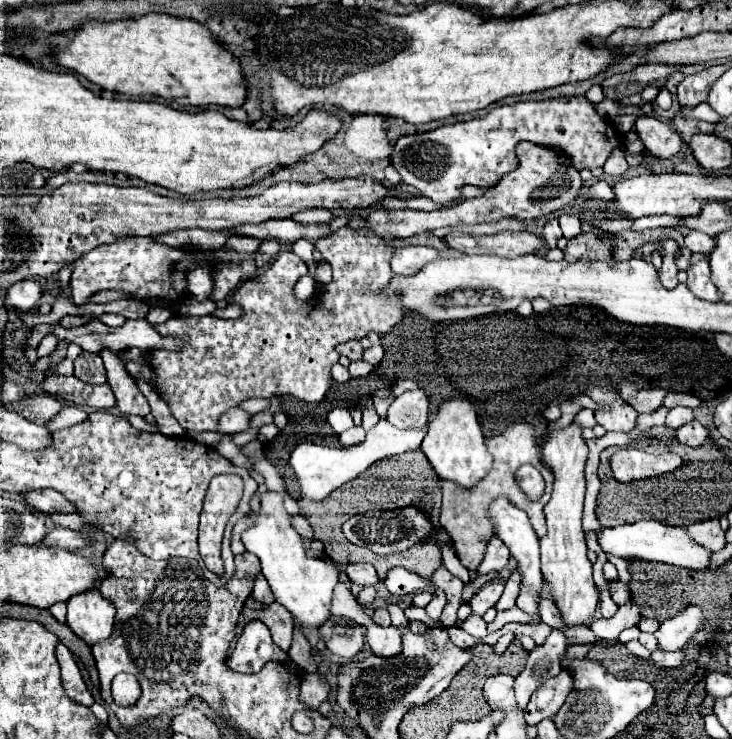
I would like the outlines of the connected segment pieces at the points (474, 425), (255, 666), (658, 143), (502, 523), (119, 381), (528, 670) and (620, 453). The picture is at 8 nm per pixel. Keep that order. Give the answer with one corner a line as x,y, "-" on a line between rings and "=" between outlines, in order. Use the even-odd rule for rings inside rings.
449,400
439,408
435,418
429,422
429,432
423,438
421,450
439,478
451,480
463,488
477,486
493,466
493,456
485,446
475,408
467,400
=
247,622
243,628
243,634
237,640
237,646
233,654
229,656
229,668
243,672
243,674
255,674
263,668
265,662
287,662
287,654
273,644
269,628
259,622
=
639,116
635,120
635,130
639,138
643,140
645,148
659,158
671,158
681,150
681,138
679,134
667,126
665,122
651,118
651,116
=
499,496
489,506
489,520
493,524
495,536
509,548
511,556
515,560
519,560
517,566
521,570
521,592
517,598
517,608
525,610
527,614
537,614
537,602
539,602
539,596
543,590
543,576
539,570
539,538
537,538
535,530
531,528
527,512
523,512
521,508
511,504
509,498
=
101,350
99,354
103,358
105,370
107,370
107,382
113,388
113,394
117,398
117,408
121,414
137,414
137,416
147,416
149,414
149,404
145,396
137,388
137,380
127,372
125,362
115,354
113,350
=
551,630
545,644
535,646
529,652
527,664
519,676
515,676
515,700
517,708
525,710
531,694
551,676
557,676
561,670
561,654
567,650
567,638
561,630
=
621,448
611,456
613,476
623,484
675,472
681,466
683,466
683,460
673,452
655,456
639,448

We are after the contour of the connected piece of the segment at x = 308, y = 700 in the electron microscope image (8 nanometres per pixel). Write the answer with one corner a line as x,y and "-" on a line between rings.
307,672
301,682
301,694
299,694
307,710
319,710
319,706
327,700
327,696
329,696
329,682
325,682
317,672
313,674

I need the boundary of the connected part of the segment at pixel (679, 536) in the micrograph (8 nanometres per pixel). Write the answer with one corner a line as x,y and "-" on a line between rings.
639,520
635,524
619,524
613,528
601,528
597,542
599,542
603,552
615,554
615,556
627,558
627,560
639,558
639,560
663,562
663,564
673,564
673,566
691,568
691,570
701,570
711,560
711,552
707,552
705,548
699,548
699,544
695,544
687,536
685,528
667,526
667,524
661,524
657,520

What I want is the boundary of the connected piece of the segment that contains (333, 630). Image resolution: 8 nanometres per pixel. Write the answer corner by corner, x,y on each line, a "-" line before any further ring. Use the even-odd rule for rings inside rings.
331,616
331,620
327,620
327,624
321,628
327,648
343,658
353,658
357,652
361,652
365,644
365,632
365,626
359,626
341,616

